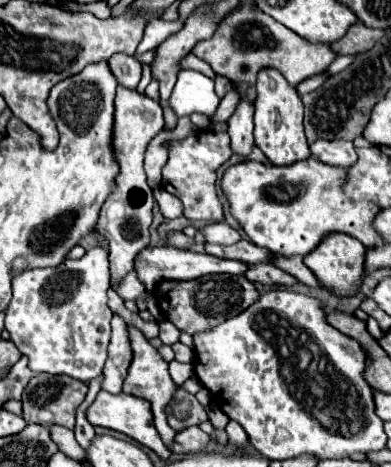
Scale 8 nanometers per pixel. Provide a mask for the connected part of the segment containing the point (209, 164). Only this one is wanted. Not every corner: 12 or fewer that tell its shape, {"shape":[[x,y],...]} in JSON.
{"shape":[[226,132],[170,140],[162,186],[188,220],[220,222]]}

